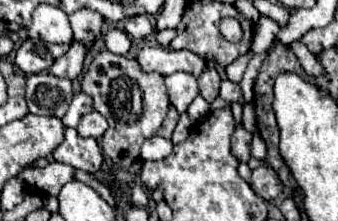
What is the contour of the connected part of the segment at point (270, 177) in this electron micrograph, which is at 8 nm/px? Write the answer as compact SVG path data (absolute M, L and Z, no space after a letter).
M260 165L258 169L252 171L252 181L250 187L256 195L260 195L262 199L270 201L274 197L280 195L282 191L282 181L278 179L276 171L270 165Z

